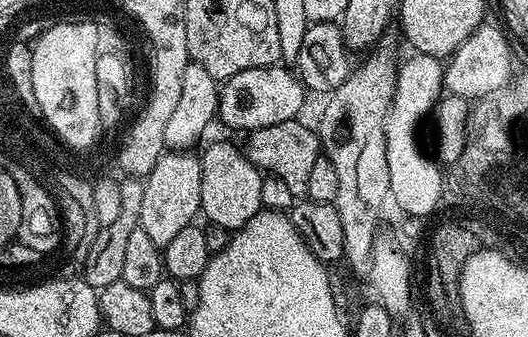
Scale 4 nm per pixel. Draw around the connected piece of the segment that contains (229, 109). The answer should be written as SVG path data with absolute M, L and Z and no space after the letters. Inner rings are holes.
M285 65L248 68L248 72L236 72L236 76L225 79L218 92L217 121L231 126L234 130L249 132L268 128L272 124L293 122L299 117L308 91L302 79L293 69L285 70Z

